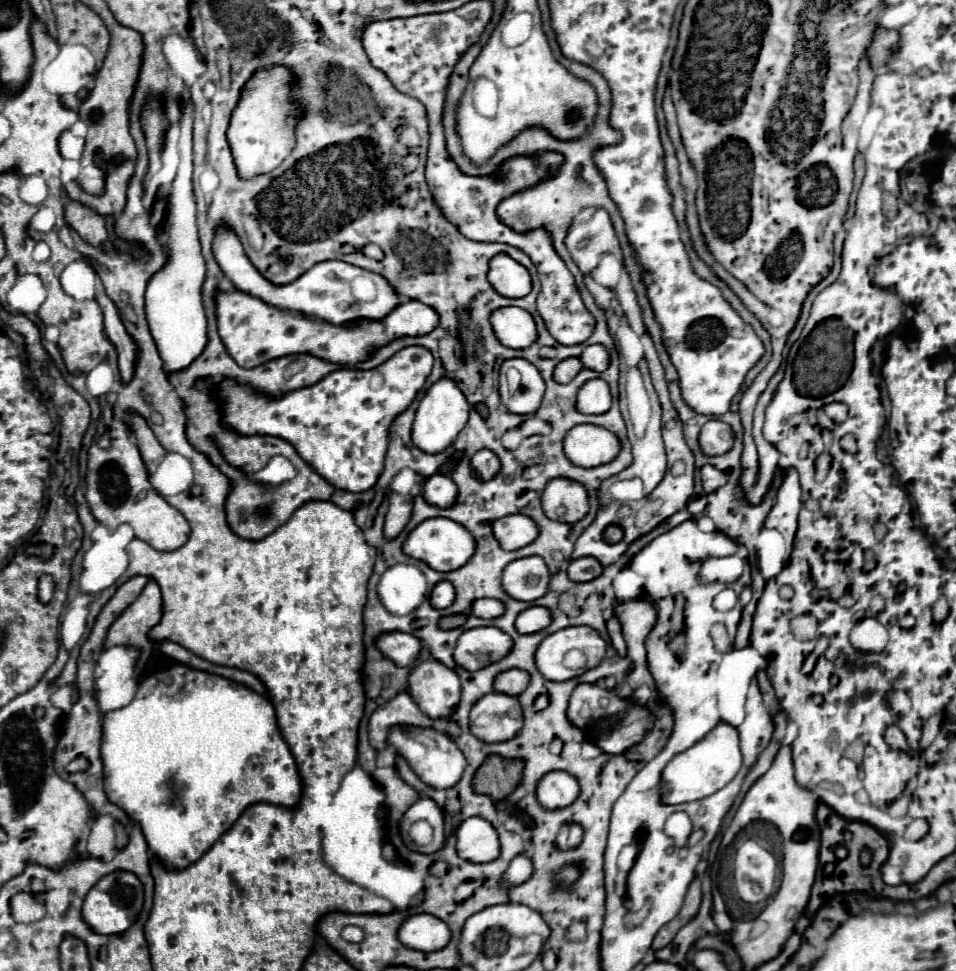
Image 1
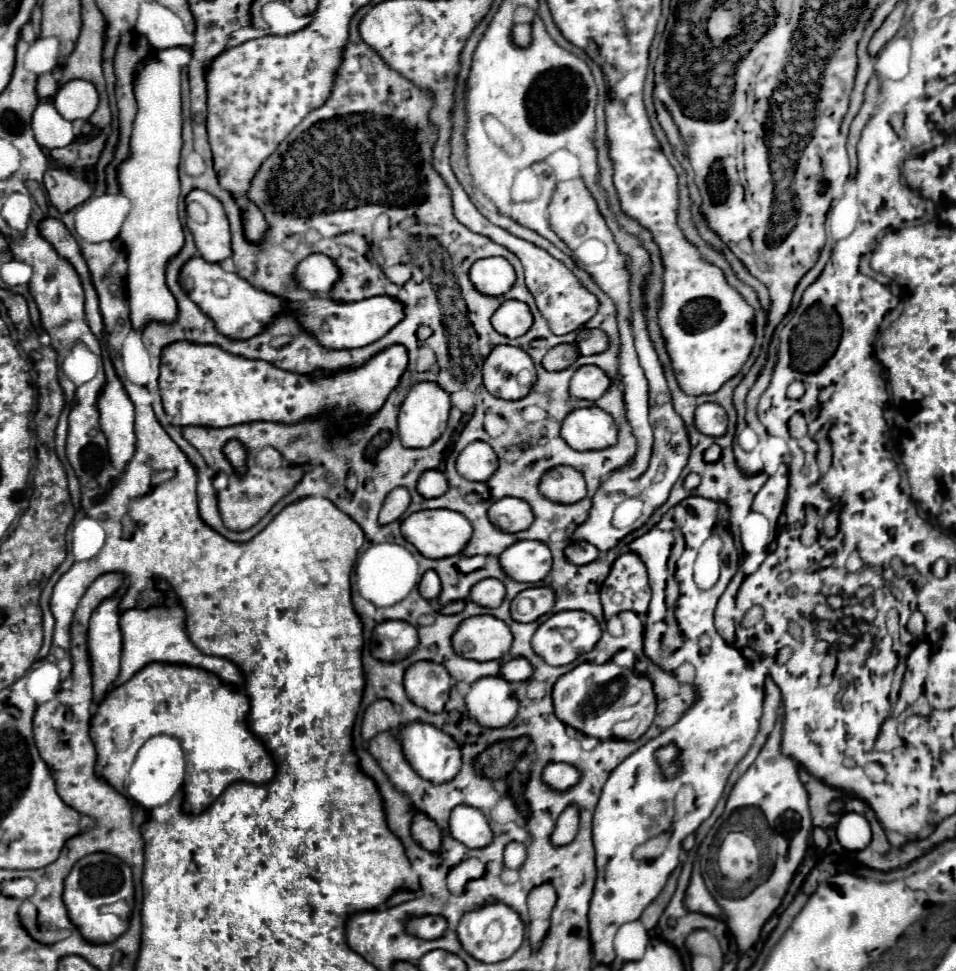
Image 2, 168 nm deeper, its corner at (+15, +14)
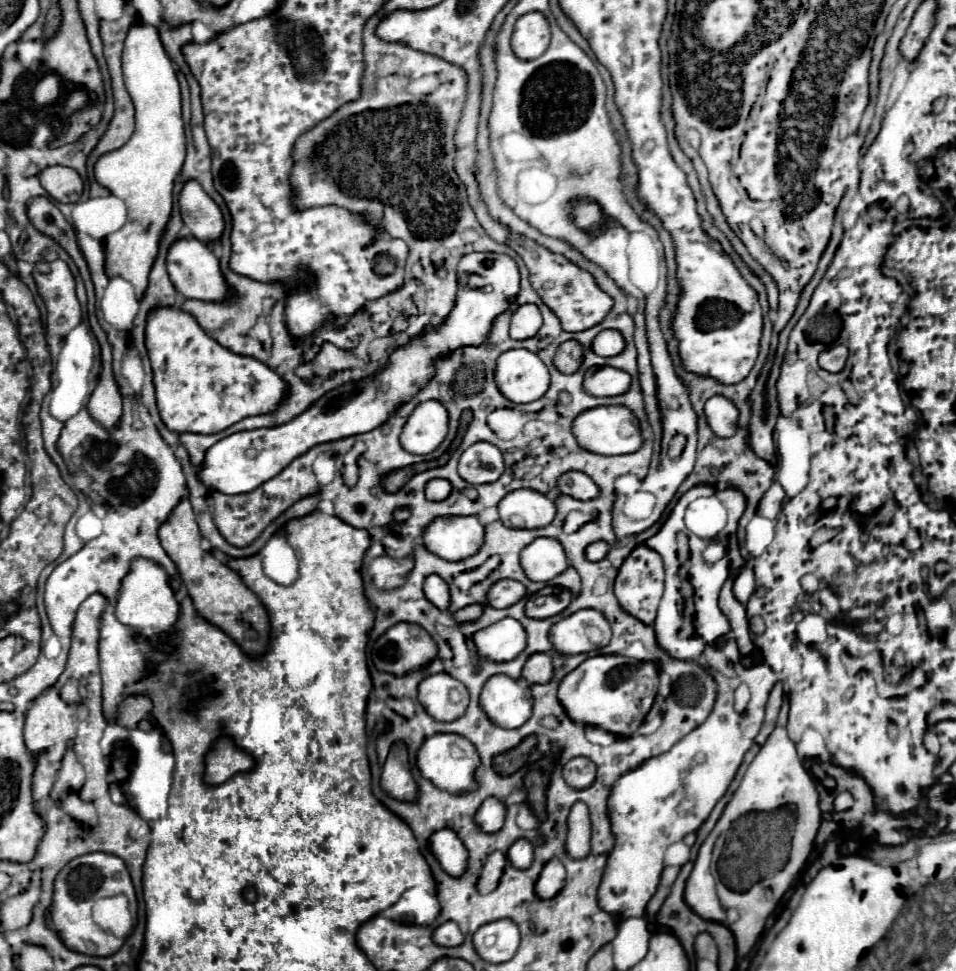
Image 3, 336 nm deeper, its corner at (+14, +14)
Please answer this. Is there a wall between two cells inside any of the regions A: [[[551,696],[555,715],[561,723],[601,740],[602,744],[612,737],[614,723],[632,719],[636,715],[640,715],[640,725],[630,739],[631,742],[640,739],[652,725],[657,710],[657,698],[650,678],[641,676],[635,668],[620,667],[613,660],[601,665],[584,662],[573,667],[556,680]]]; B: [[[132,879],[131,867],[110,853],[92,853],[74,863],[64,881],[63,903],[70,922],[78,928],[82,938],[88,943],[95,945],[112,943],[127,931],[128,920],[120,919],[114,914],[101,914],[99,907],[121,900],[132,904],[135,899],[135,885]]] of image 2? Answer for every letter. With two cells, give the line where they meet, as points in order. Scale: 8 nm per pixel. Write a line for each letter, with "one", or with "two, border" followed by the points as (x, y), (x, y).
A: one
B: one

